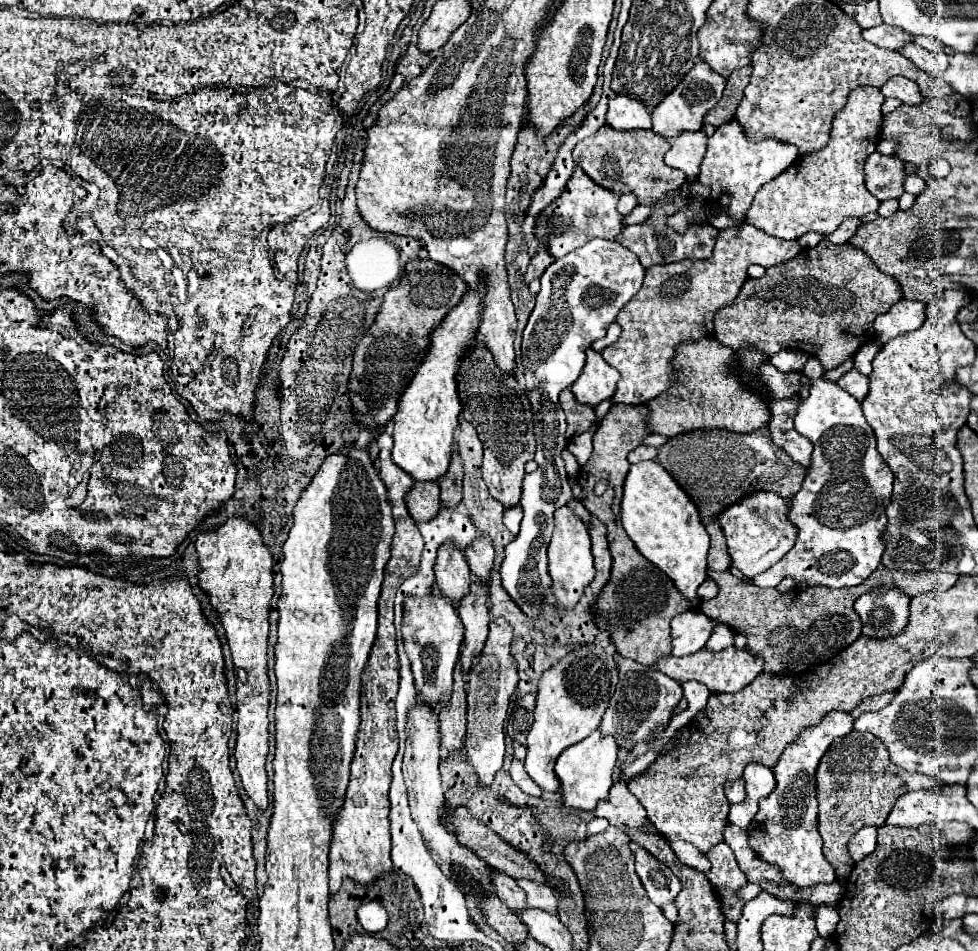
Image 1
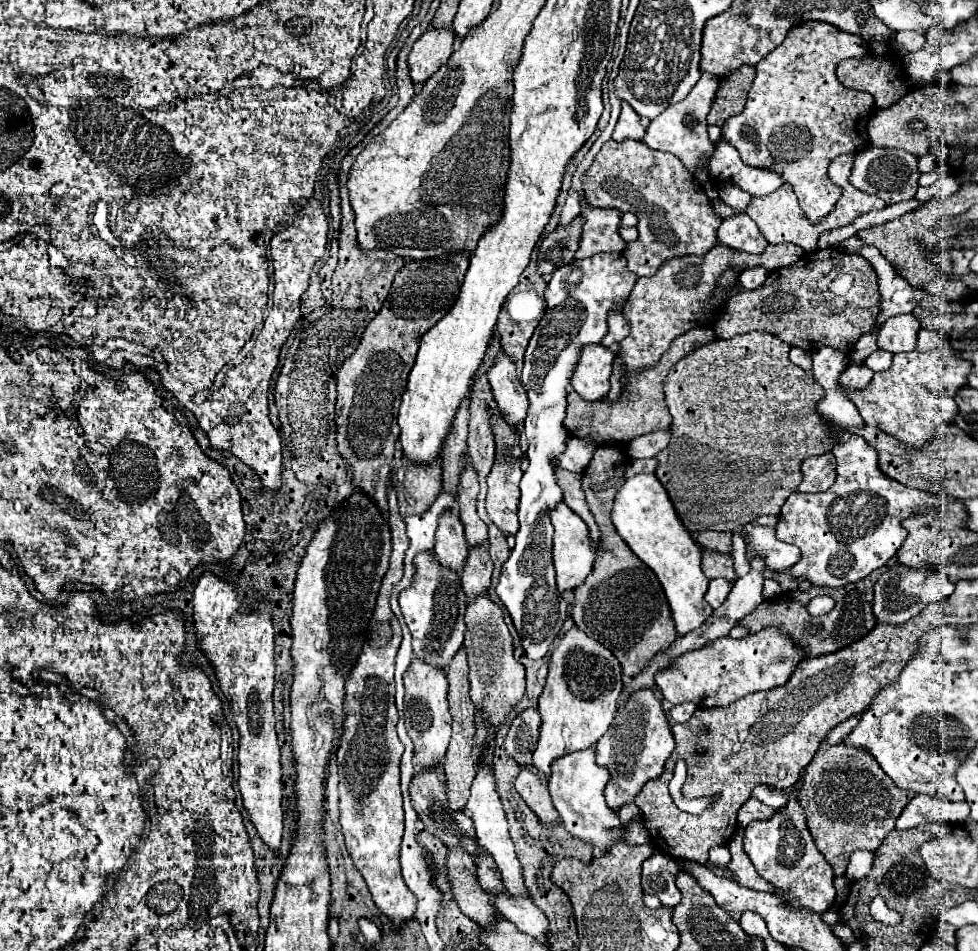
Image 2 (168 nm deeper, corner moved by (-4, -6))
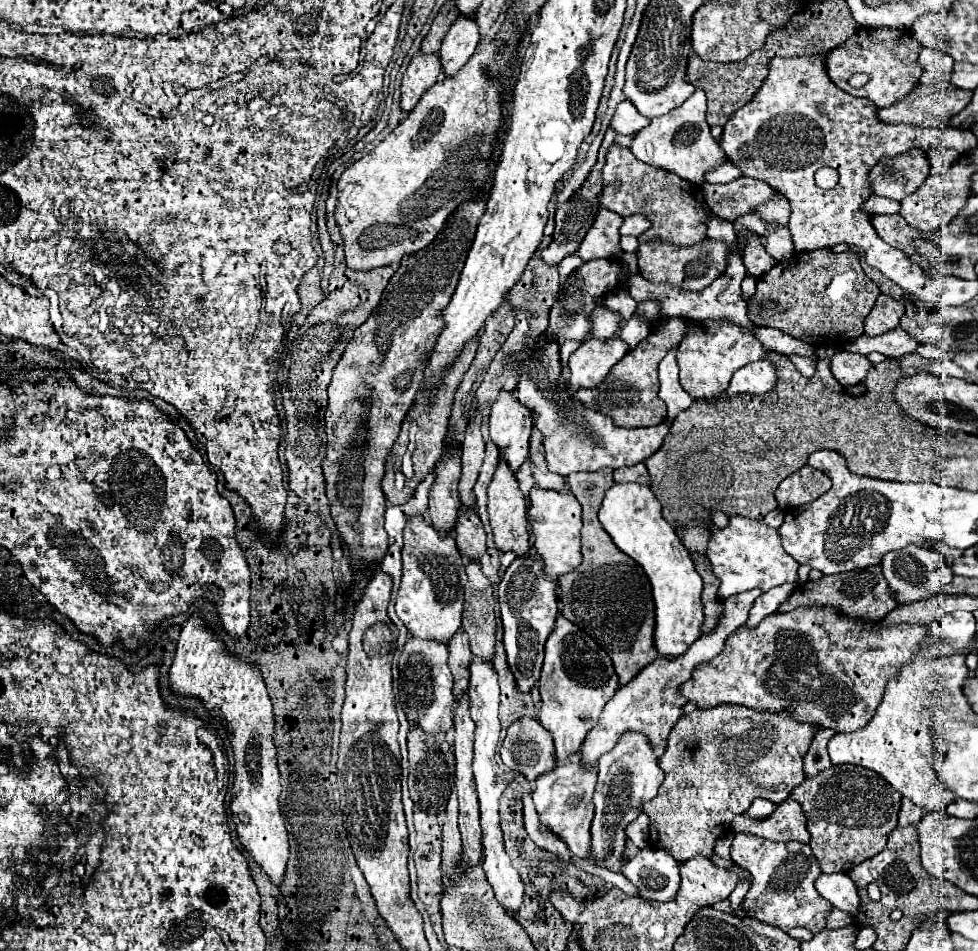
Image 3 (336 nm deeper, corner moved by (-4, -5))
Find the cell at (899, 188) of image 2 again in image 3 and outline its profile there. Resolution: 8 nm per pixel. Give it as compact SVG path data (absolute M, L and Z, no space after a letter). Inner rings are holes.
M910 150L896 158L886 158L870 170L870 184L876 196L902 200L904 196L918 190L928 178L930 162L926 152Z

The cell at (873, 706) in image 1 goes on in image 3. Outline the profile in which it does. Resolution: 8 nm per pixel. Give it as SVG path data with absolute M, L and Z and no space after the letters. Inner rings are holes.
M818 730L814 734L814 742L810 744L806 756L804 756L804 778L812 778L818 772L830 768L830 758L828 758L828 740L834 736L836 732L830 730Z

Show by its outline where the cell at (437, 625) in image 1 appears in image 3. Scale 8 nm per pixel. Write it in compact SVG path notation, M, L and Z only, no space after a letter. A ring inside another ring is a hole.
M410 516L404 528L402 582L396 594L396 614L412 636L448 642L460 628L466 572L452 534L440 534L424 516Z

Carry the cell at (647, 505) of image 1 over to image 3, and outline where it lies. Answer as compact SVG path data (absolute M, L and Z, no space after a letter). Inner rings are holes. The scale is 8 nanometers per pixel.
M614 484L608 488L602 506L598 510L600 524L614 540L614 544L636 560L646 572L652 586L654 600L654 646L658 656L676 658L690 648L698 638L700 626L704 622L702 614L702 578L694 570L688 550L682 546L674 528L662 518L662 508L650 486L642 484Z

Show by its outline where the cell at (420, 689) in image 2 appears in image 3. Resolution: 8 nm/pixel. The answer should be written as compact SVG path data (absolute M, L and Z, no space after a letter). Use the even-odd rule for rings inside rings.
M408 638L408 642L402 648L400 660L398 660L398 692L402 710L406 716L412 716L412 722L416 722L426 734L442 734L452 728L452 708L454 708L454 678L448 668L448 648L446 644L438 640L418 640Z

